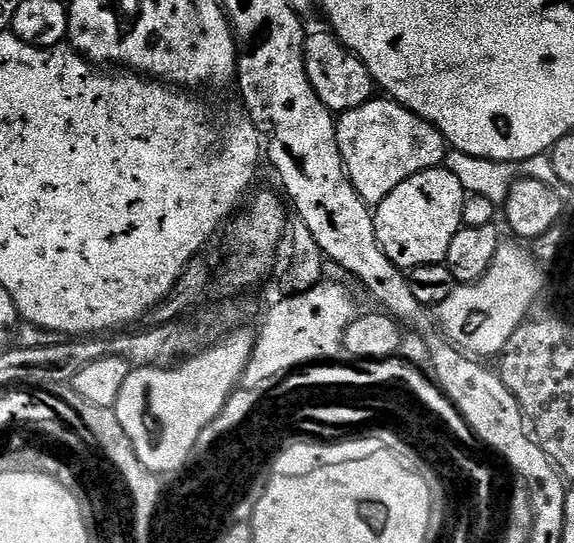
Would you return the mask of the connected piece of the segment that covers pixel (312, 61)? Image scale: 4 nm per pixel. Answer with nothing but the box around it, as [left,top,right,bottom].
[302,32,376,115]

